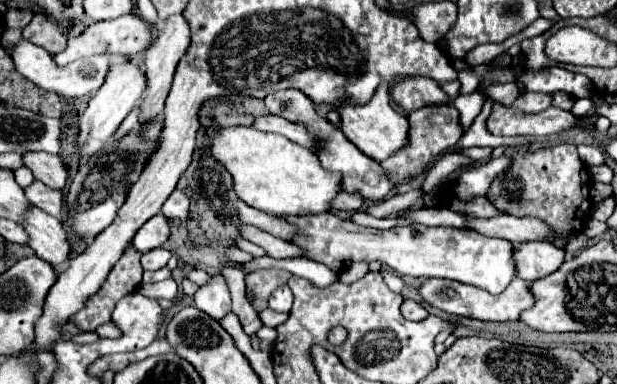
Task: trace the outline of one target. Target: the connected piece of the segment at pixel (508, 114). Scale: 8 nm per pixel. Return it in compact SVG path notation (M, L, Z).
M494 101L492 113L486 121L486 127L492 135L530 135L530 137L562 133L576 125L578 125L576 117L570 115L570 111L558 107L548 107L540 113L524 113L520 109L506 107L498 101Z

